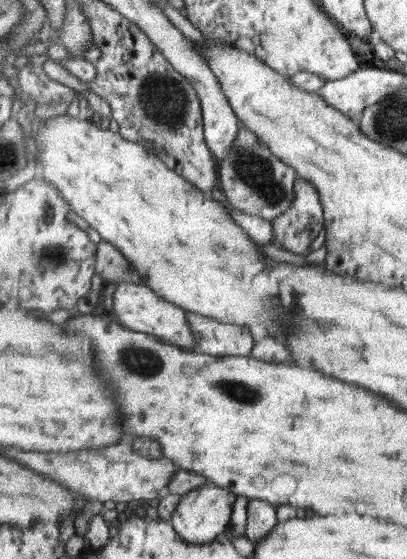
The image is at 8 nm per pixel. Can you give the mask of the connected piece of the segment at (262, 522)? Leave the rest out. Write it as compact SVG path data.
M250 499L244 536L252 543L260 542L276 524L276 506L262 499Z

